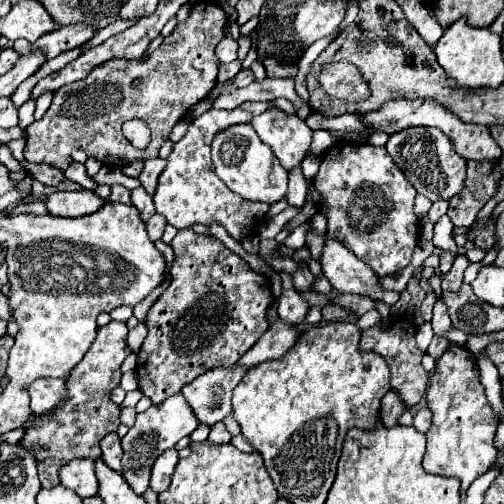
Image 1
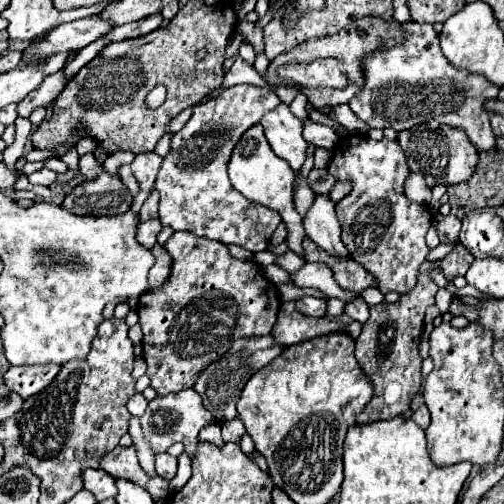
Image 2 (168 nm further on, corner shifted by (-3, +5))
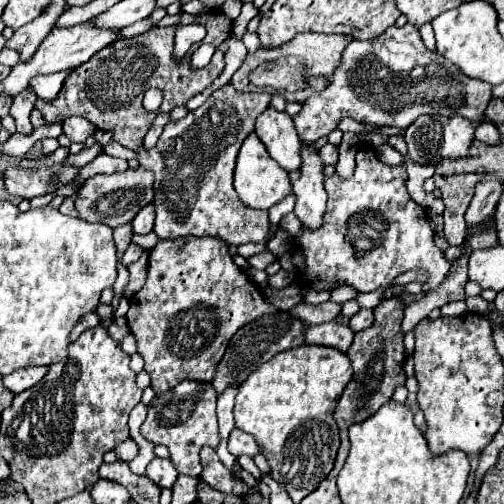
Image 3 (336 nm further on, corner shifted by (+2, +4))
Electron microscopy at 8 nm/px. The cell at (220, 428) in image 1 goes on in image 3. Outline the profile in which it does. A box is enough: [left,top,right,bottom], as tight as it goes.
[229,428,261,458]

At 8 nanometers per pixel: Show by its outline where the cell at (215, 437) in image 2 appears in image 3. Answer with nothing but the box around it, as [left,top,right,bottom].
[201,446,249,496]

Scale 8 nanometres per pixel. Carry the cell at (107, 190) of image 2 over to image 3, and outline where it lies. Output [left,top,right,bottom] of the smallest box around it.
[75,166,153,228]

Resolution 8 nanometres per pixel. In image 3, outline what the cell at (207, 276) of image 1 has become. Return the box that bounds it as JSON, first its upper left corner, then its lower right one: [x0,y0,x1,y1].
[127,238,277,396]

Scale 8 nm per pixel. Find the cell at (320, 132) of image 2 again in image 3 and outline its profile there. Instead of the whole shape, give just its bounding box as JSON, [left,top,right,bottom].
[293,24,491,142]

